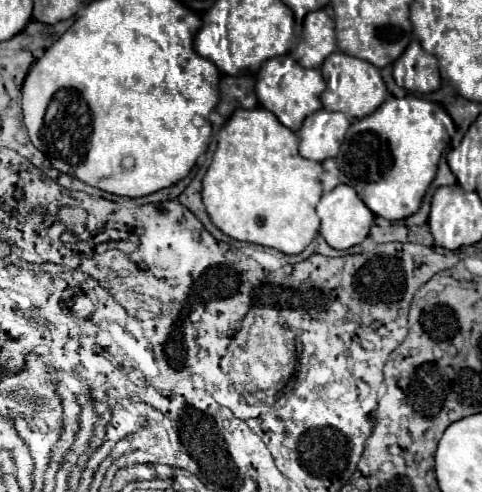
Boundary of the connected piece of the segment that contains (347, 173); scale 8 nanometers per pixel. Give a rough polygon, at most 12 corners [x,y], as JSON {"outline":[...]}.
{"outline":[[391,96],[355,120],[339,180],[381,218],[415,214],[456,127]]}

